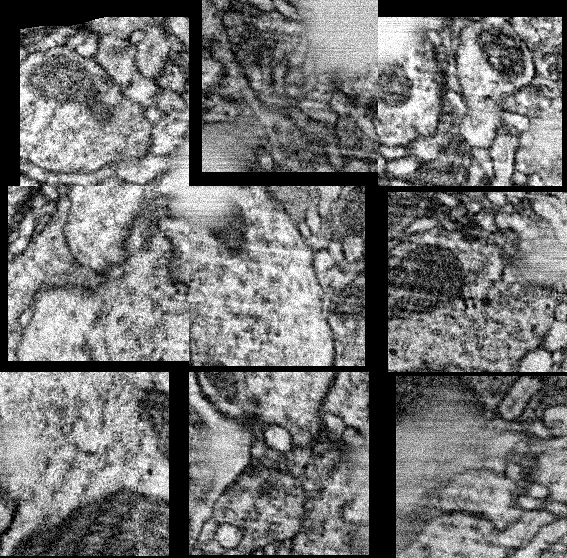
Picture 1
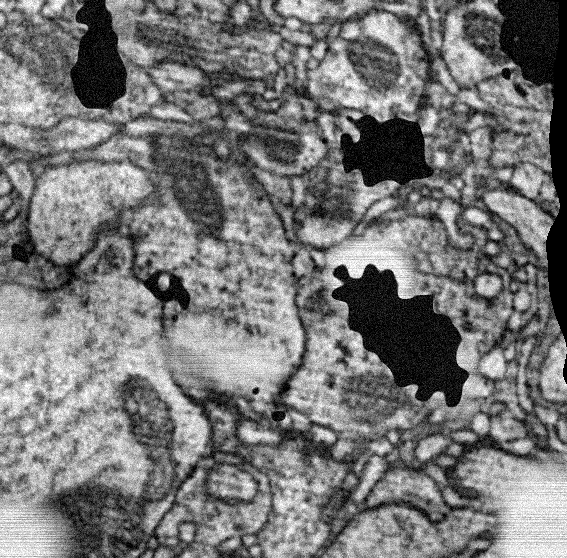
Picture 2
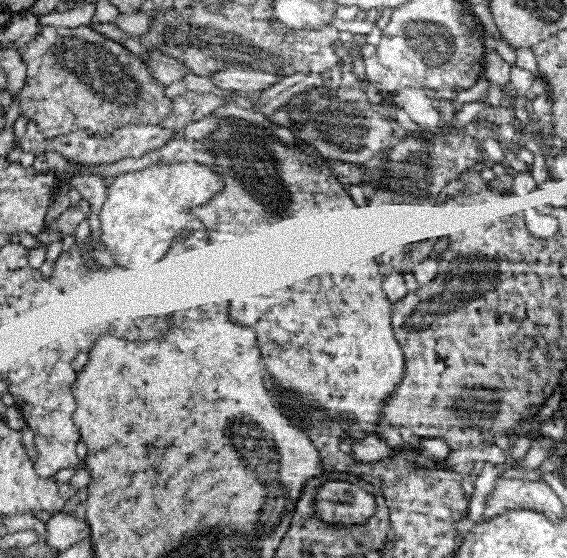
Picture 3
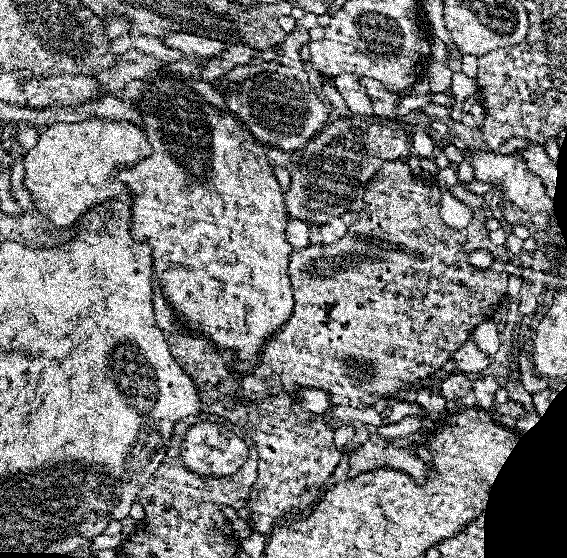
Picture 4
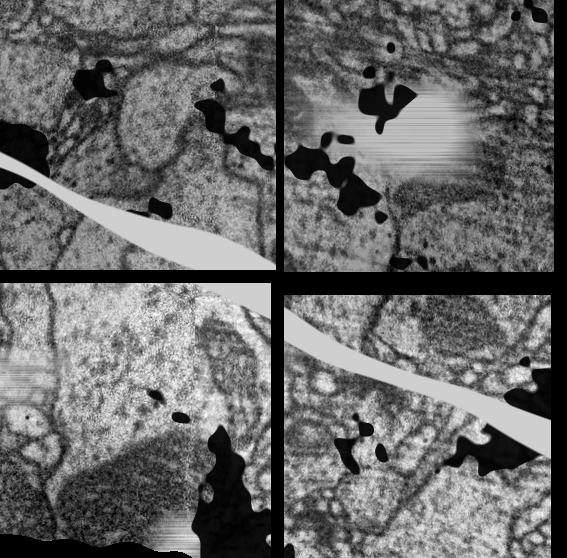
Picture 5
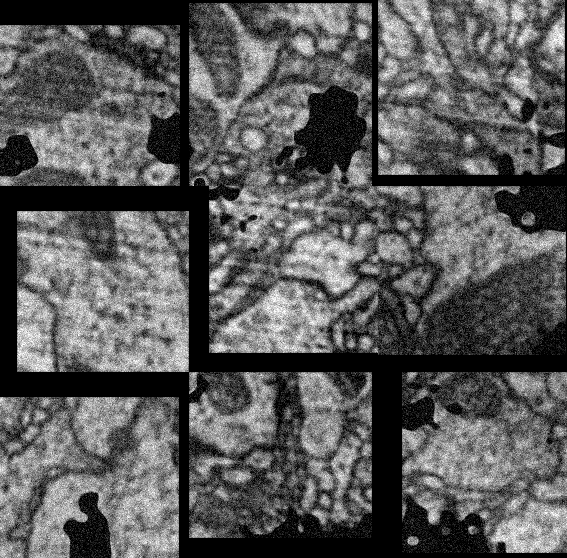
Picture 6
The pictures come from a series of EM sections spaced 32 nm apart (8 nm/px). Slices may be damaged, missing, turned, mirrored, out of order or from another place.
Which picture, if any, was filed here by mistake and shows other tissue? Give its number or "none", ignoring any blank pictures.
none

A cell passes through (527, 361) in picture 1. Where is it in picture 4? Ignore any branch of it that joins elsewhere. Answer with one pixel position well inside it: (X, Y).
(487, 338)

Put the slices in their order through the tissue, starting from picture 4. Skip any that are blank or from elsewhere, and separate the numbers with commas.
4, 3, 2, 5, 1, 6

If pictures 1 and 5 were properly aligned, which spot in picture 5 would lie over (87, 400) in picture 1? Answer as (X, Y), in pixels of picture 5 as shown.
(144, 332)

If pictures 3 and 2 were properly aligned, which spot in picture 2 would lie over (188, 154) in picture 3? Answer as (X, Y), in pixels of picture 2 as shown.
(123, 153)

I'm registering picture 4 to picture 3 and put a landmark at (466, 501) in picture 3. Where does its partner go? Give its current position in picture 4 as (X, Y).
(334, 457)

